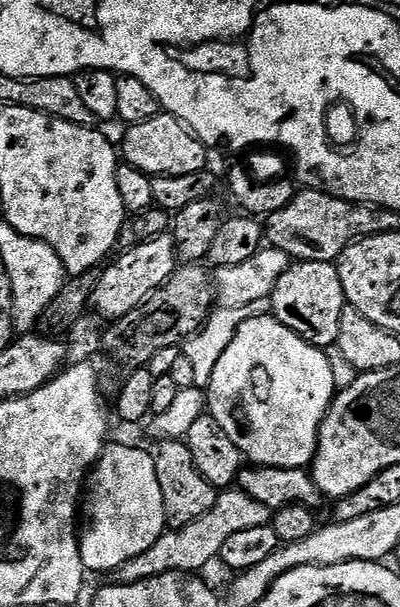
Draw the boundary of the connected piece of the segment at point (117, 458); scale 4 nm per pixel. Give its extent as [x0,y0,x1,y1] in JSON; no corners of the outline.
[79,445,154,574]

